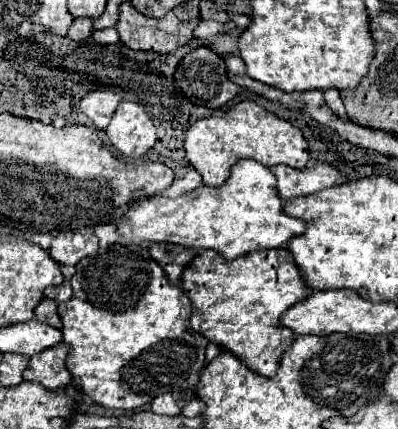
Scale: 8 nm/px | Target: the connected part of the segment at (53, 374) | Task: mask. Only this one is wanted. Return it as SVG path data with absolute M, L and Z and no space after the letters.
M57 343L57 347L49 347L41 351L41 355L33 355L29 367L23 371L25 381L37 381L43 387L57 391L71 383L69 369L65 367L65 359L69 353L67 343Z

